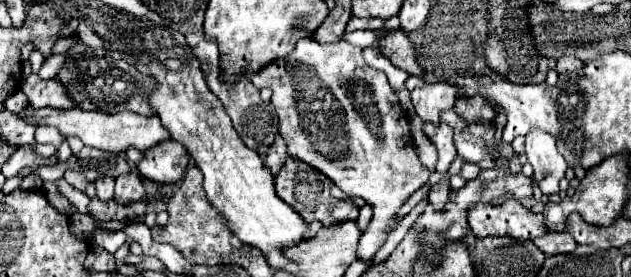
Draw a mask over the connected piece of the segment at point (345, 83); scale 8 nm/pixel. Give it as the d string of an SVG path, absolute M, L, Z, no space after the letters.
M301 38L291 56L279 58L265 66L257 74L247 74L255 88L273 90L273 106L279 116L279 134L287 142L287 152L293 158L313 166L329 176L347 196L361 196L373 208L373 220L359 240L359 260L371 260L387 240L389 230L397 226L397 210L405 200L429 180L429 170L419 162L413 148L407 116L399 106L395 92L391 90L387 76L381 70L371 68L361 54L359 46L345 40L335 44L319 44L313 38Z

